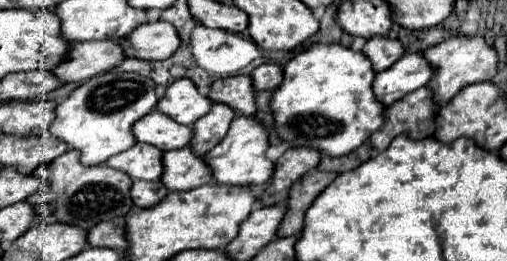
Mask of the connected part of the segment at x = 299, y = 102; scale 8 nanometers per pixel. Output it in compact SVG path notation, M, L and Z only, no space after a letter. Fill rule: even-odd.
M316 43L284 65L284 81L270 101L276 133L284 141L314 147L320 153L340 157L358 149L370 133L386 123L386 105L372 91L372 63L362 51L352 51L342 43Z

